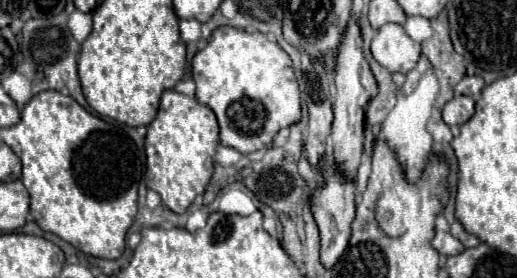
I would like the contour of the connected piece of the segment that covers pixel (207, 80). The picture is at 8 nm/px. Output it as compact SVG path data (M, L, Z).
M234 27L214 29L206 47L192 59L192 79L196 83L196 99L208 105L218 117L222 145L234 147L242 155L268 147L278 129L300 119L300 91L294 79L292 61L286 51L282 51L278 43L268 41L264 33L248 33Z

